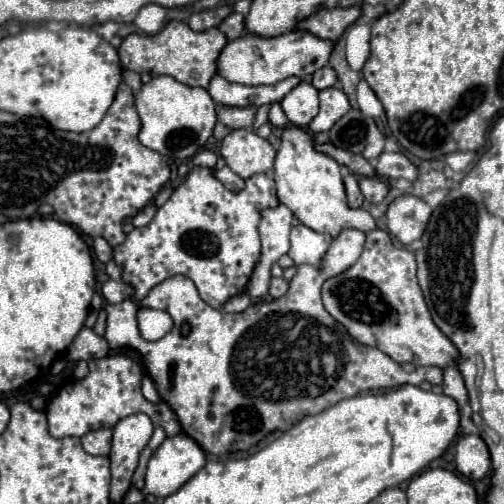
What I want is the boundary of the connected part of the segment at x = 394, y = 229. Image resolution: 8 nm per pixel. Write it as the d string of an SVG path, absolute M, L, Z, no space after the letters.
M403 194L387 208L387 228L405 246L419 240L431 216L431 208L417 196Z

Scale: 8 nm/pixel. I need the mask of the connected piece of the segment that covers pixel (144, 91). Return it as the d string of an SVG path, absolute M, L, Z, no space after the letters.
M155 76L143 84L135 94L135 108L141 118L139 140L143 146L169 158L191 158L195 156L213 134L215 126L215 102L205 88L191 88L177 82L171 76Z

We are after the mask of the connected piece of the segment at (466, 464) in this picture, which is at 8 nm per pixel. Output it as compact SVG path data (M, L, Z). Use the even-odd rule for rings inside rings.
M469 434L459 438L457 452L455 452L455 466L457 466L457 472L471 482L477 482L483 476L487 476L491 462L489 462L487 444L483 442L481 436Z

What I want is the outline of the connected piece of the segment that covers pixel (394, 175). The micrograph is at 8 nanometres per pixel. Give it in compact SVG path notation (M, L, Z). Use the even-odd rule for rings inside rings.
M383 152L379 156L375 170L379 176L385 176L389 180L397 180L397 178L415 180L419 174L419 168L401 152Z

